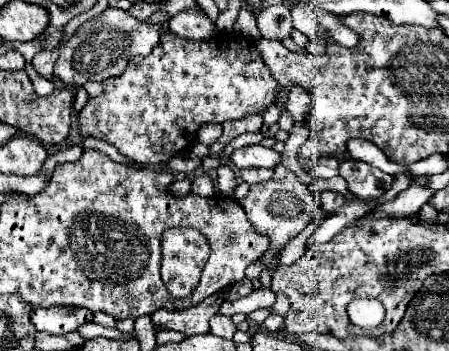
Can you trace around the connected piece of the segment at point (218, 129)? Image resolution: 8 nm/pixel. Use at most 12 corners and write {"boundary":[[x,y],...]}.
{"boundary":[[220,123],[200,127],[196,139],[210,145],[220,137]]}

